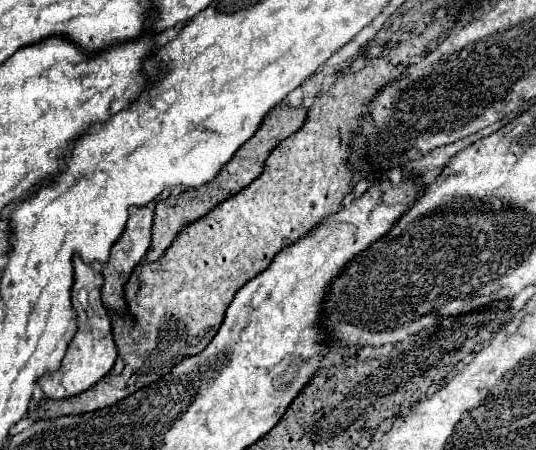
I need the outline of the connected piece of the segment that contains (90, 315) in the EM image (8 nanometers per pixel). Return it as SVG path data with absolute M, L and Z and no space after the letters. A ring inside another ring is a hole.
M74 258L74 272L76 272L76 280L74 280L74 288L72 288L72 304L78 312L78 332L72 338L66 356L62 360L62 366L52 372L46 374L40 380L40 388L42 388L42 396L44 398L52 398L52 400L64 400L70 396L78 396L82 392L86 392L88 388L92 388L98 380L102 380L102 376L106 376L110 372L110 368L114 366L114 360L118 356L116 344L112 340L112 326L110 326L110 314L102 302L102 276L96 274L88 264L84 264L80 258ZM86 288L90 292L90 300L88 306L82 306L76 298L76 292Z

